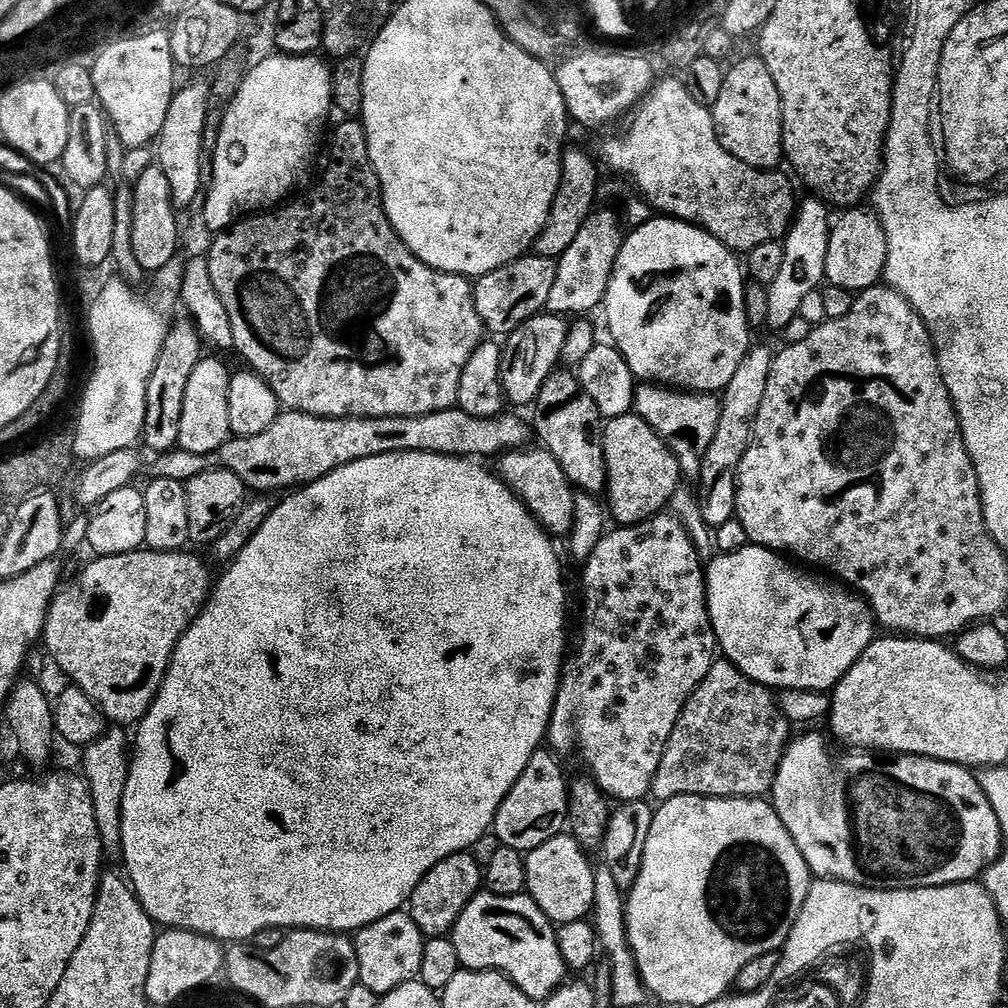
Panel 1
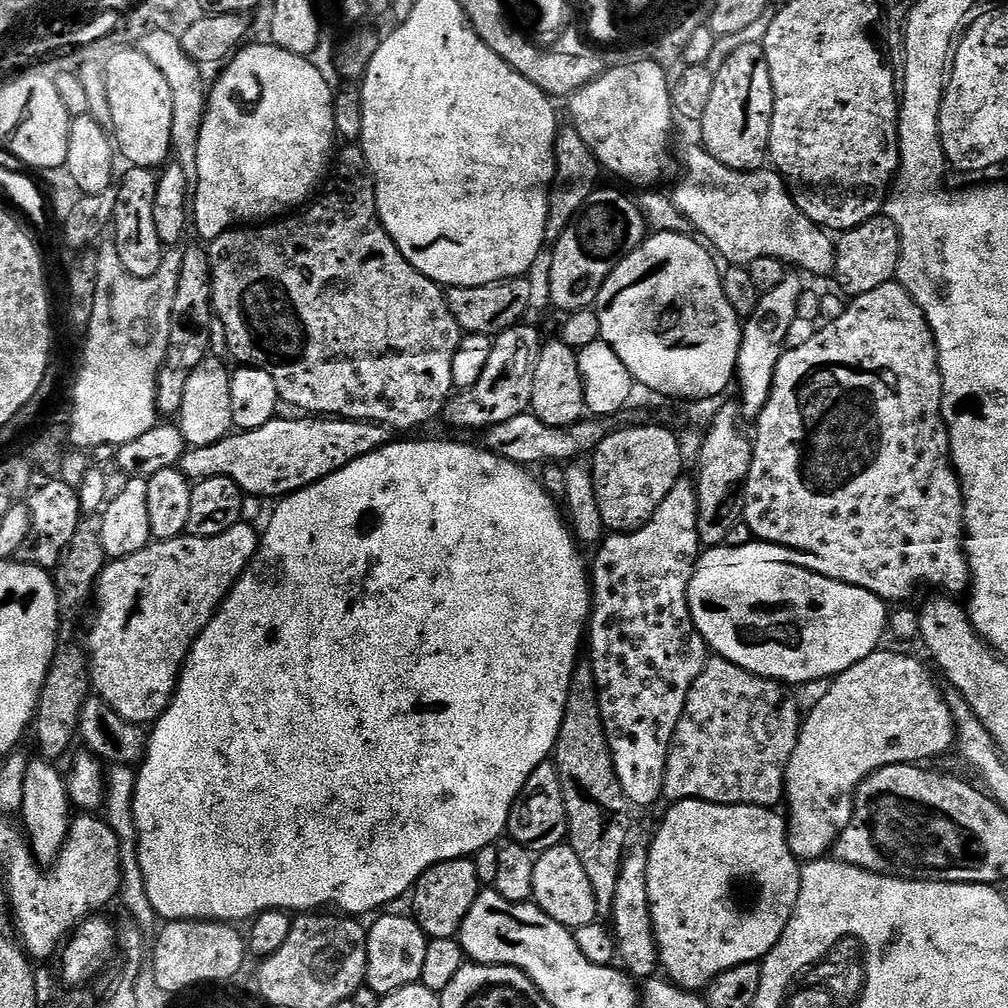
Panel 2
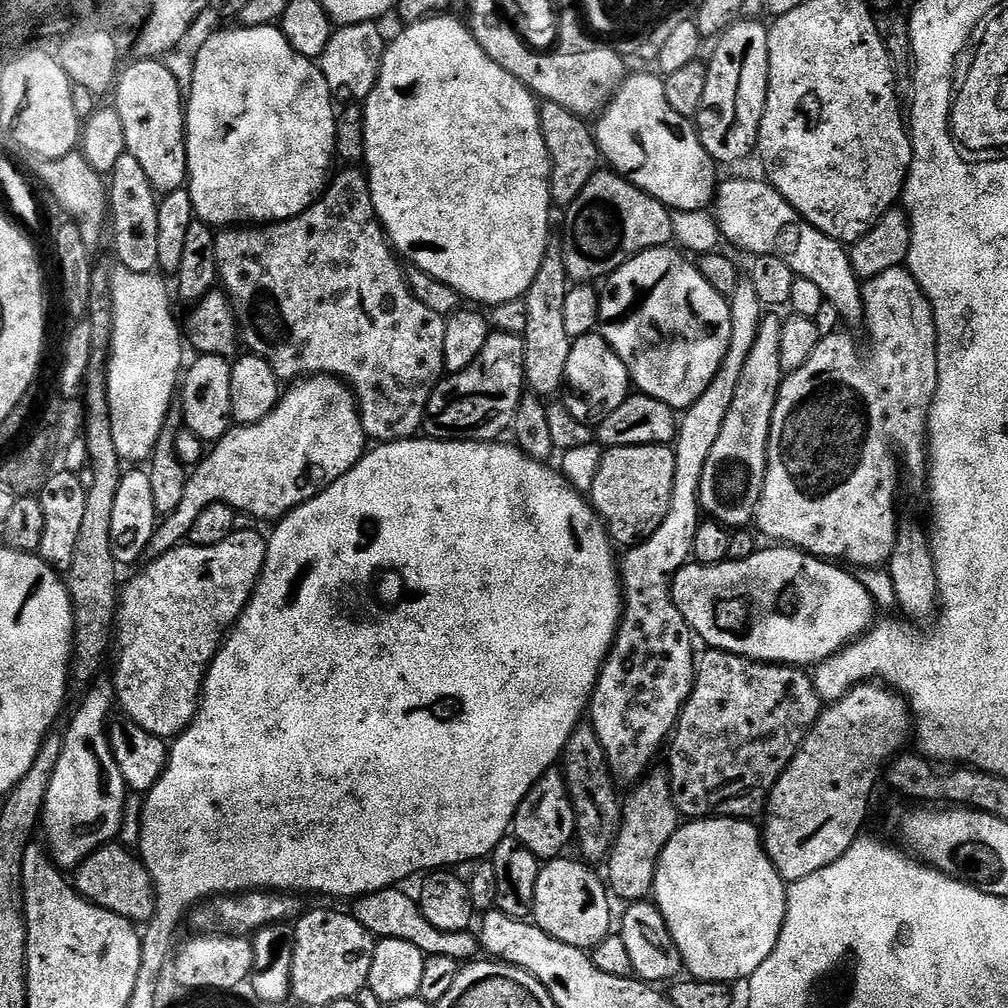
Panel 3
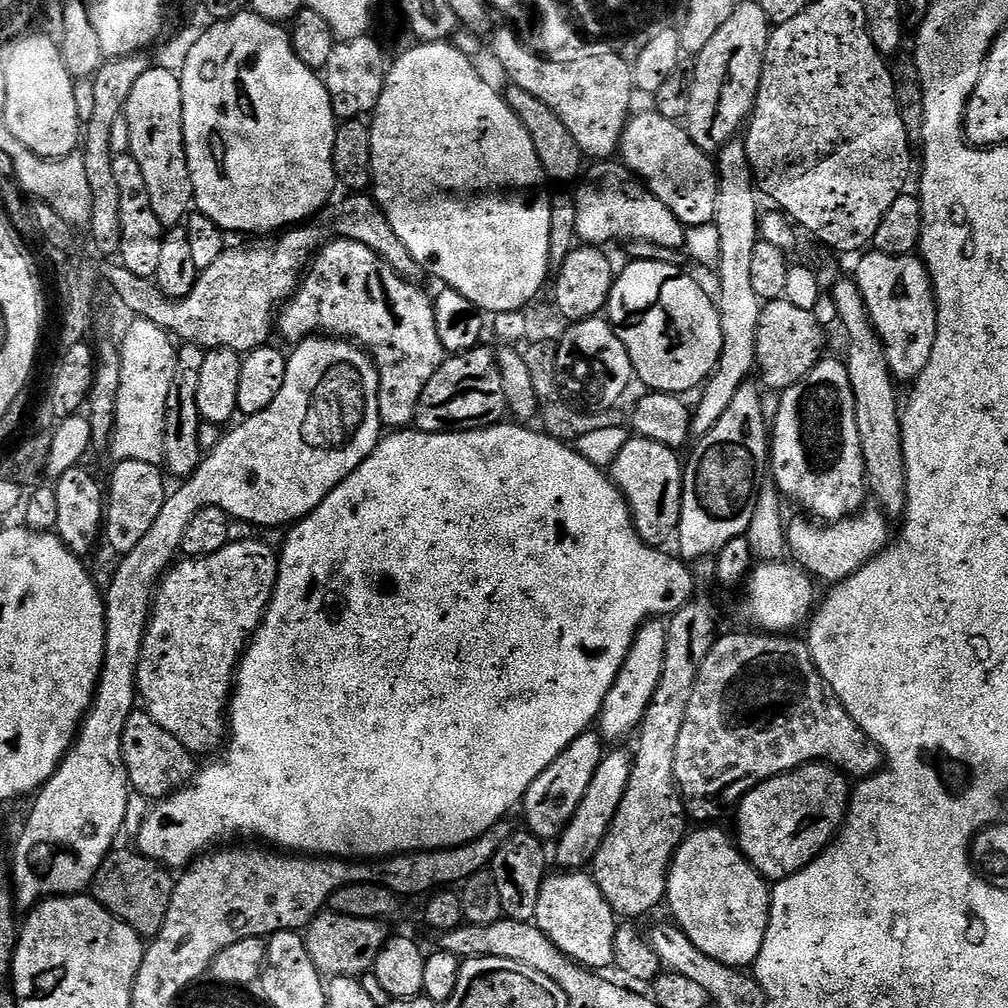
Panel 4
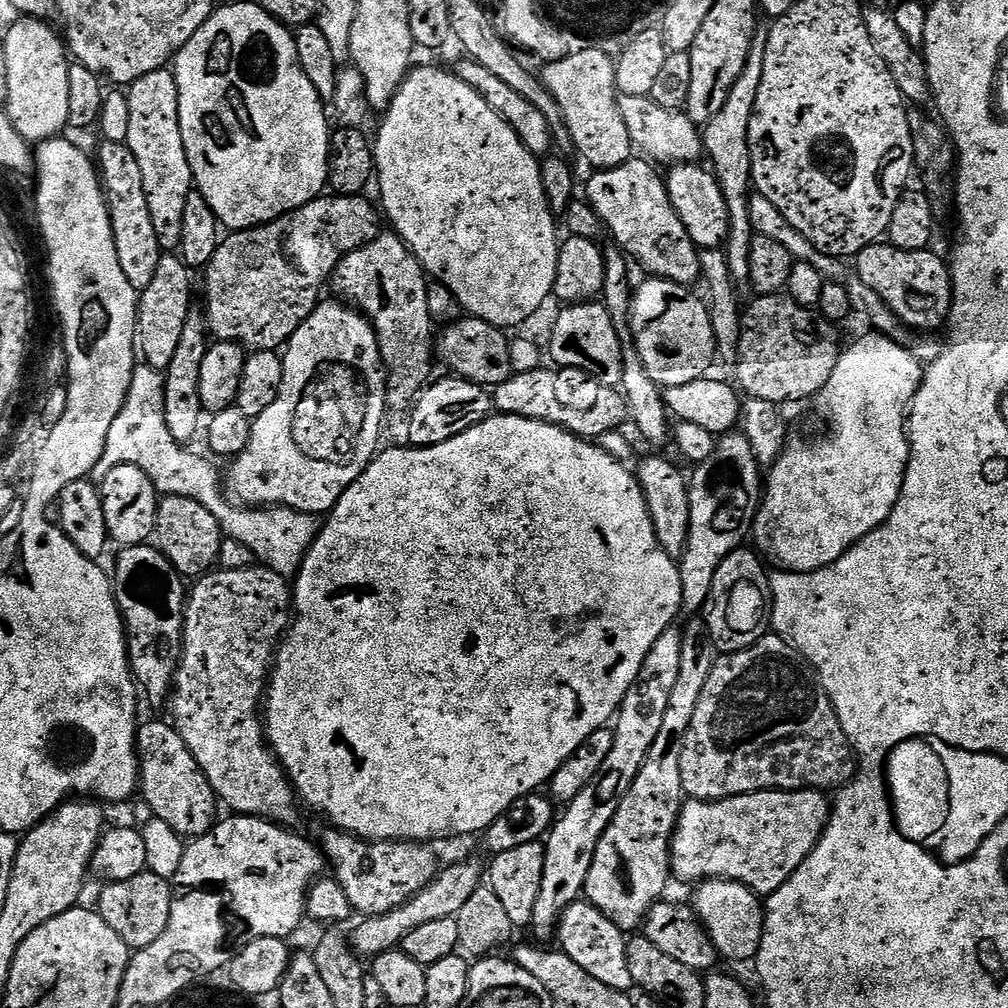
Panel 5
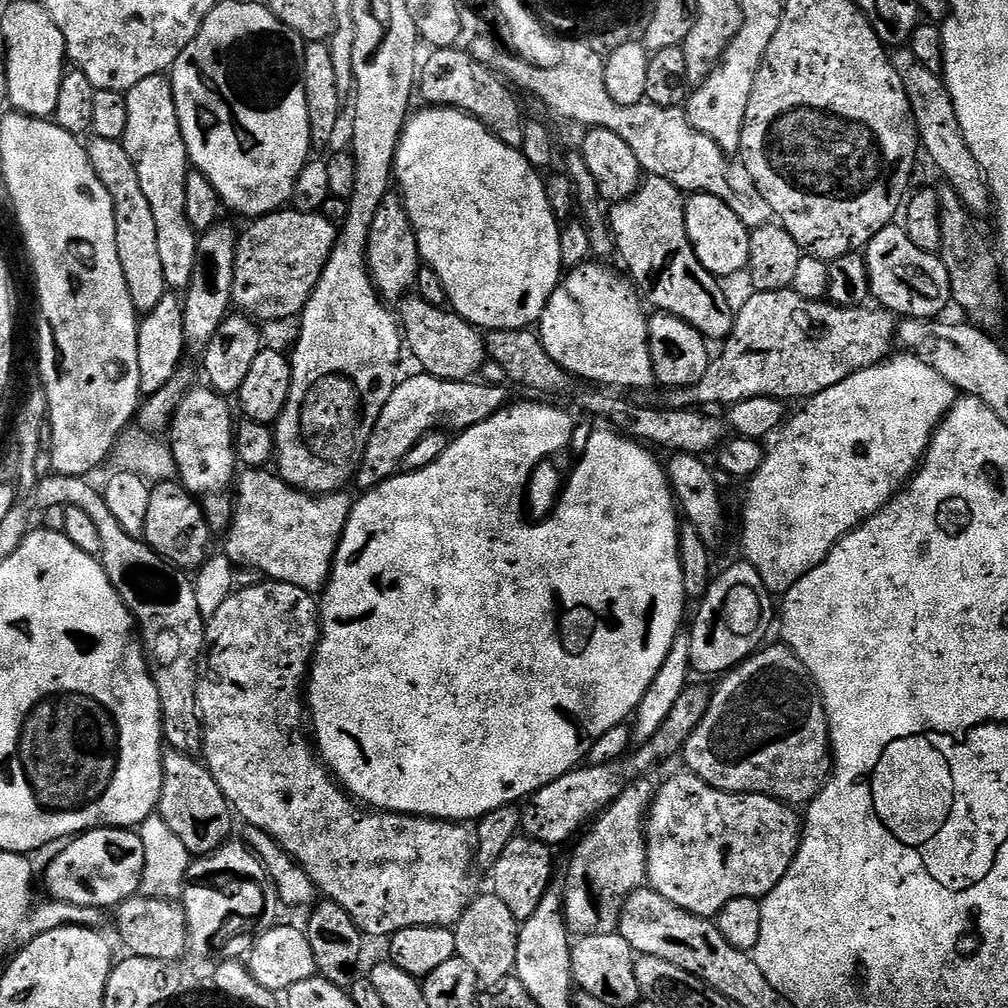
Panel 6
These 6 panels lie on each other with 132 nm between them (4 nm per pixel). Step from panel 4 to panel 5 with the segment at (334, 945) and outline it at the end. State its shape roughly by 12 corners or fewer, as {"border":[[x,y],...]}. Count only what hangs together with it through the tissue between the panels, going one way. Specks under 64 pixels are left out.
{"border":[[476,860],[452,864],[350,943],[364,958],[403,945],[426,922],[456,916],[486,880]]}

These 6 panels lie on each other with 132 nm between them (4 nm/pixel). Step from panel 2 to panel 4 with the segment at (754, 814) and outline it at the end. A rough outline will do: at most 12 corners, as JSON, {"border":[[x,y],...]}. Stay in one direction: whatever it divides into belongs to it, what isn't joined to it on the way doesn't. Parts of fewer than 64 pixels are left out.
{"border":[[720,826],[685,835],[667,903],[701,900],[697,946],[741,970],[768,929],[770,888]]}

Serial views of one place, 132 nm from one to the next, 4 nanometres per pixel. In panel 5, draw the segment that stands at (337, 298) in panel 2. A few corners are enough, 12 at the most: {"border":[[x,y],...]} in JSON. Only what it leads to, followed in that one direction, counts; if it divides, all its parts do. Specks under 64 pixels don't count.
{"border":[[395,234],[340,261],[335,295],[380,339],[388,408],[433,379],[429,277]]}

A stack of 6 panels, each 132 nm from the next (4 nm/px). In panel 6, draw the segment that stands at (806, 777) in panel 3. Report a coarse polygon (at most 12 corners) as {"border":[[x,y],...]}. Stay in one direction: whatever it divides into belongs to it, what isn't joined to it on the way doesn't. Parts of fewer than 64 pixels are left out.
{"border":[[691,774],[646,817],[647,883],[695,916],[768,896],[797,809]]}

